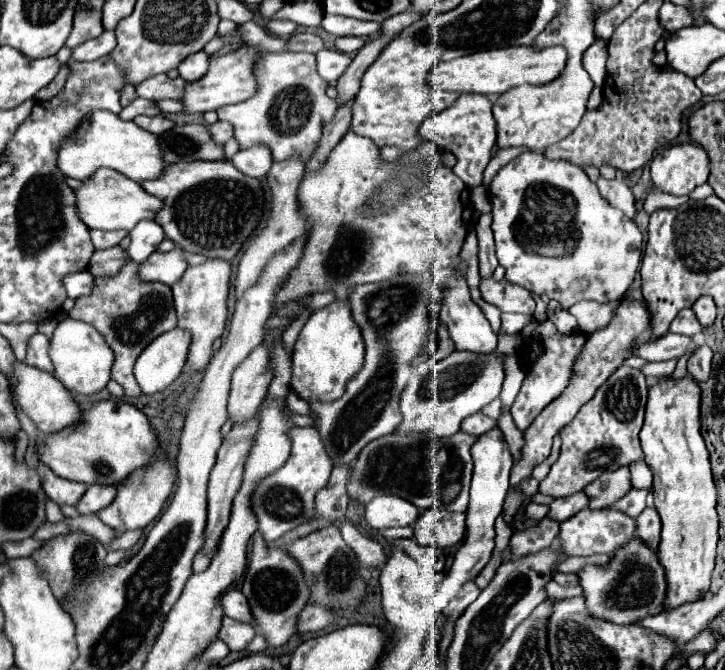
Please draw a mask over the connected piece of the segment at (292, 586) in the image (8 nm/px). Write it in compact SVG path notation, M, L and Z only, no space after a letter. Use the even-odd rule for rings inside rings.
M256 532L252 536L254 550L252 558L248 562L248 572L244 576L242 594L248 598L254 622L258 634L262 634L270 648L278 648L290 640L292 634L296 634L296 620L300 610L308 602L308 584L304 582L302 570L294 558L290 558L284 550L270 548L262 540L262 536Z

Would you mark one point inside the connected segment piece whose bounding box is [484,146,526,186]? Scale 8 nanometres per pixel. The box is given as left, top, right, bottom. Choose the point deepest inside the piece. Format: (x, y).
(505, 155)

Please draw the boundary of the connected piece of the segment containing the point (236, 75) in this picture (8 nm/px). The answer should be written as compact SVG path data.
M242 46L240 50L226 54L226 56L210 56L210 68L206 72L206 76L202 76L196 82L188 82L184 86L184 94L180 98L184 112L186 114L194 114L194 112L208 112L208 110L218 110L220 106L226 104L236 104L236 102L244 102L250 96L254 96L256 92L256 80L252 76L252 62L256 60L256 56L260 54L260 48L254 46Z

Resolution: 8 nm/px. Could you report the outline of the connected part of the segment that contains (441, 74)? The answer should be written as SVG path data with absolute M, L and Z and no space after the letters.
M508 46L508 48L494 48L494 50L482 50L468 56L460 56L456 60L438 62L430 74L428 84L442 92L442 90L454 90L454 92L474 92L474 94L494 94L500 96L506 90L522 84L544 84L560 74L560 68L564 68L564 48L546 48L546 50L534 50L534 46Z

